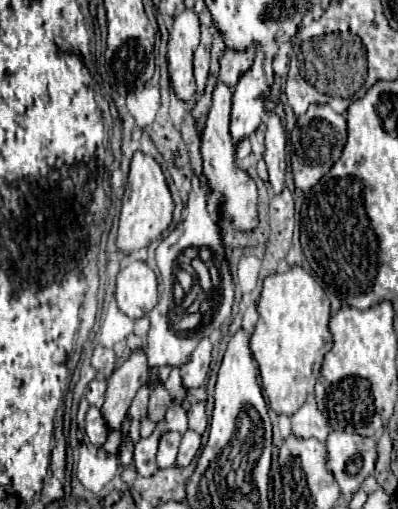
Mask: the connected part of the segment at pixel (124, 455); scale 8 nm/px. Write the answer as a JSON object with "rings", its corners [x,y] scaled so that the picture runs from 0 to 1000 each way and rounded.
{"rings":[[[317,862],[296,886],[296,910],[302,914],[322,914],[332,910],[332,894],[337,894],[337,870],[327,862]]]}

